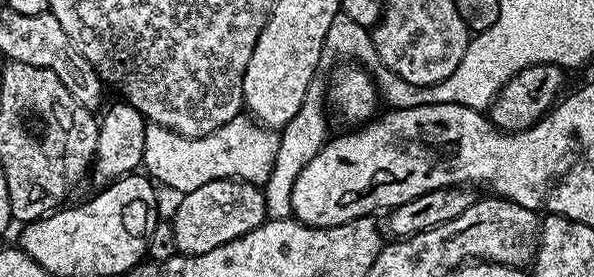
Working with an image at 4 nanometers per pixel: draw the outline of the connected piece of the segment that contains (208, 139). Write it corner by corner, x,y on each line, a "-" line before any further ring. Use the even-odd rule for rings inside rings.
244,114
198,138
183,136
149,123
144,138
143,167
157,185
165,184
176,194
198,190
198,186
206,186
206,182
215,180
244,180
248,184
263,186
270,178
270,170
274,170
279,142
279,135
273,129
257,124

